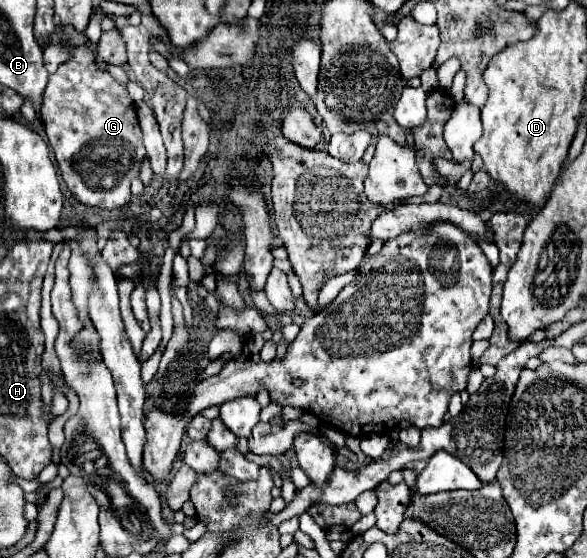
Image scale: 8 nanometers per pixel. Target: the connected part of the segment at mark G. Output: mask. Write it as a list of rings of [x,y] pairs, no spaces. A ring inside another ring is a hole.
[[[87,47],[75,49],[73,57],[65,61],[47,83],[43,91],[41,119],[45,125],[45,133],[49,145],[55,153],[59,171],[69,191],[85,205],[101,207],[101,209],[117,209],[123,207],[131,199],[131,179],[139,175],[139,163],[145,157],[143,133],[139,127],[135,103],[131,101],[127,89],[119,85],[107,71],[99,71],[95,67],[93,51]]]

